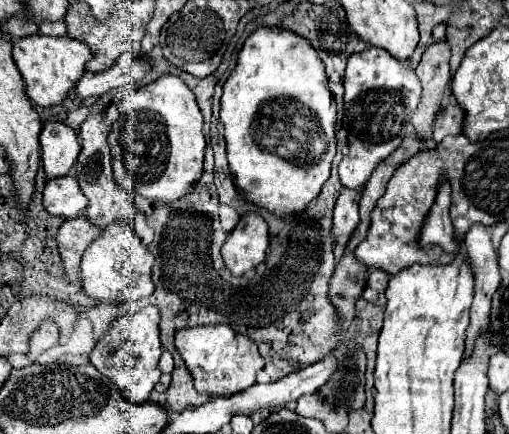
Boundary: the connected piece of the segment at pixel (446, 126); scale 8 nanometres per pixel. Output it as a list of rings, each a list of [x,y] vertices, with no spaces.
[[[448,103],[444,107],[442,119],[438,119],[436,125],[434,125],[434,139],[436,139],[436,143],[440,143],[448,135],[454,135],[454,137],[462,135],[462,121],[464,121],[462,109],[458,105]]]

